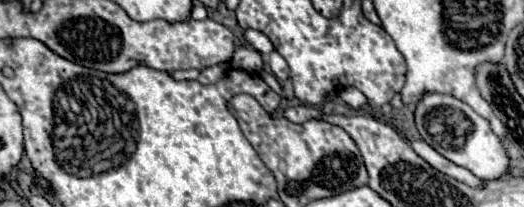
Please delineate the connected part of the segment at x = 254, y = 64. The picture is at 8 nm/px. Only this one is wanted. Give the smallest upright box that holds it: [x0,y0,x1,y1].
[231,46,263,74]

